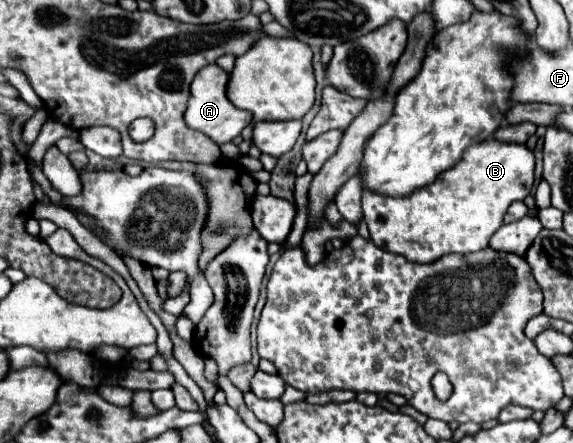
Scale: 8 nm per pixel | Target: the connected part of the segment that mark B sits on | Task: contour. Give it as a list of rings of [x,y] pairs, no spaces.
[[[488,138],[472,148],[464,150],[464,156],[448,170],[444,170],[432,184],[404,196],[392,198],[370,188],[362,192],[362,212],[370,230],[370,238],[376,246],[396,252],[410,262],[434,262],[436,258],[458,252],[468,254],[488,246],[492,234],[502,226],[502,218],[508,206],[516,200],[524,200],[534,186],[534,152],[526,144],[504,144],[496,138]]]

